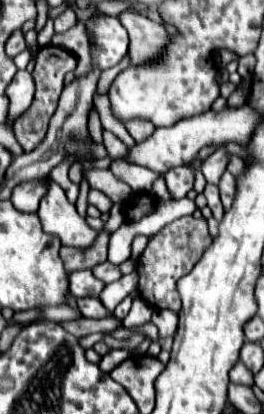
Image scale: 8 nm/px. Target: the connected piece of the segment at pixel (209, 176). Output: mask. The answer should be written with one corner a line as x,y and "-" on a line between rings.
219,148
203,162
201,172
209,184
219,184
223,172
227,170
227,164
229,164
229,152
225,148

